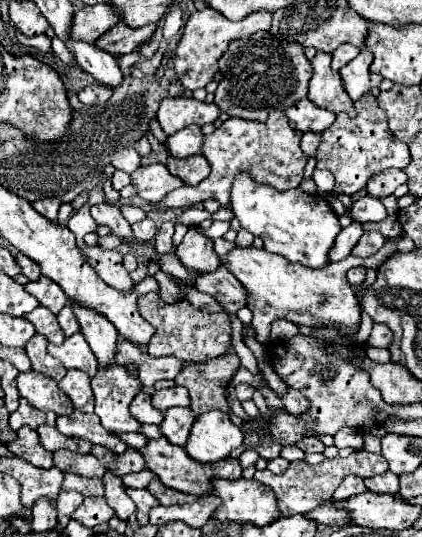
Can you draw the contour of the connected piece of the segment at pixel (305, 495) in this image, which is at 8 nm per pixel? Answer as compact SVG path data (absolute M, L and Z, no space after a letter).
M354 451L350 457L342 459L324 459L318 465L308 465L304 461L294 461L290 463L290 467L282 473L282 475L274 475L272 471L264 469L264 471L256 471L254 479L260 481L262 485L268 485L276 499L278 499L278 509L282 515L296 515L296 513L308 513L312 509L316 509L318 505L326 503L332 499L336 487L340 485L340 481L346 475L360 475L363 479L383 473L388 470L388 463L382 455L374 455L368 451Z

